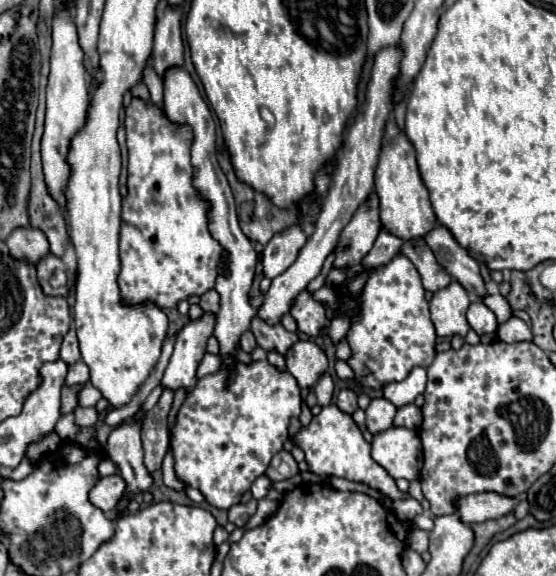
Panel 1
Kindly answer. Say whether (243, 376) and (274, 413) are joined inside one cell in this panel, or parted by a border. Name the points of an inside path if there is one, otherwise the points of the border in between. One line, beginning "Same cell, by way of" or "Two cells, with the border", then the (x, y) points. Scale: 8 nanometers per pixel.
Same cell, by way of (253, 401)

